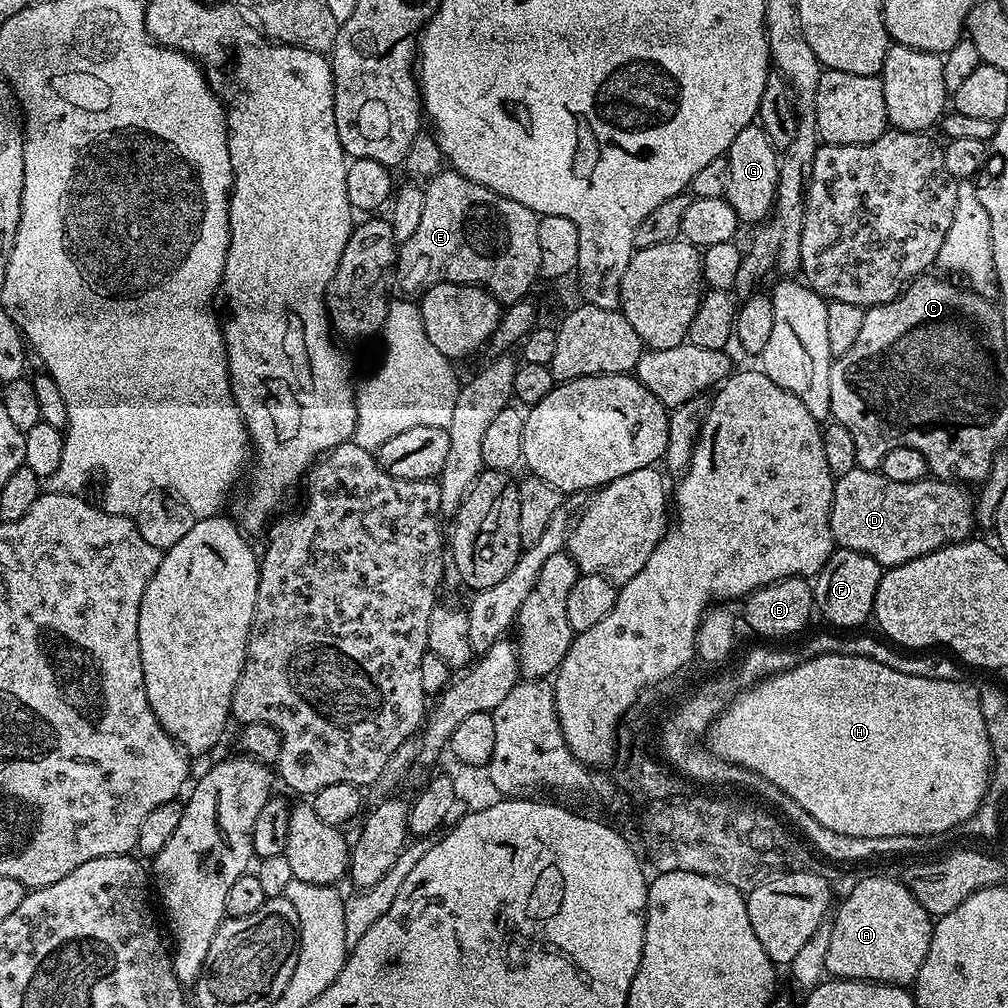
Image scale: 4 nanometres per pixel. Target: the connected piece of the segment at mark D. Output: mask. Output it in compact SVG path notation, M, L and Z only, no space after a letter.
M857 466L850 474L835 477L832 486L830 530L839 547L870 554L887 570L930 554L948 544L959 544L969 539L974 529L974 496L963 483L943 478L925 478L918 482L890 482L879 470Z

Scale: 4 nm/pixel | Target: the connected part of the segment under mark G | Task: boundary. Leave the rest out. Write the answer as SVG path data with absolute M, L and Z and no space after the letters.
M756 122L747 124L738 130L738 134L734 134L734 142L730 142L726 155L730 162L730 186L726 197L729 206L740 219L741 225L756 226L767 221L776 202L780 156L766 136L766 130Z

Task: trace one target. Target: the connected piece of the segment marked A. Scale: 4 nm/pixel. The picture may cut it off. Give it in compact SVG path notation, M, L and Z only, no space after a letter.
M864 876L838 908L839 904L830 920L833 929L826 953L827 975L837 980L915 985L918 970L926 962L926 950L930 950L934 917L914 898L907 883L892 876Z

